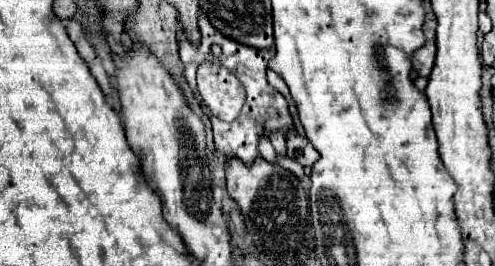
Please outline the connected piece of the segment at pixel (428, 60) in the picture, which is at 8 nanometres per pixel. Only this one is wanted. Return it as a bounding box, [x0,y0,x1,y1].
[413,19,435,77]

